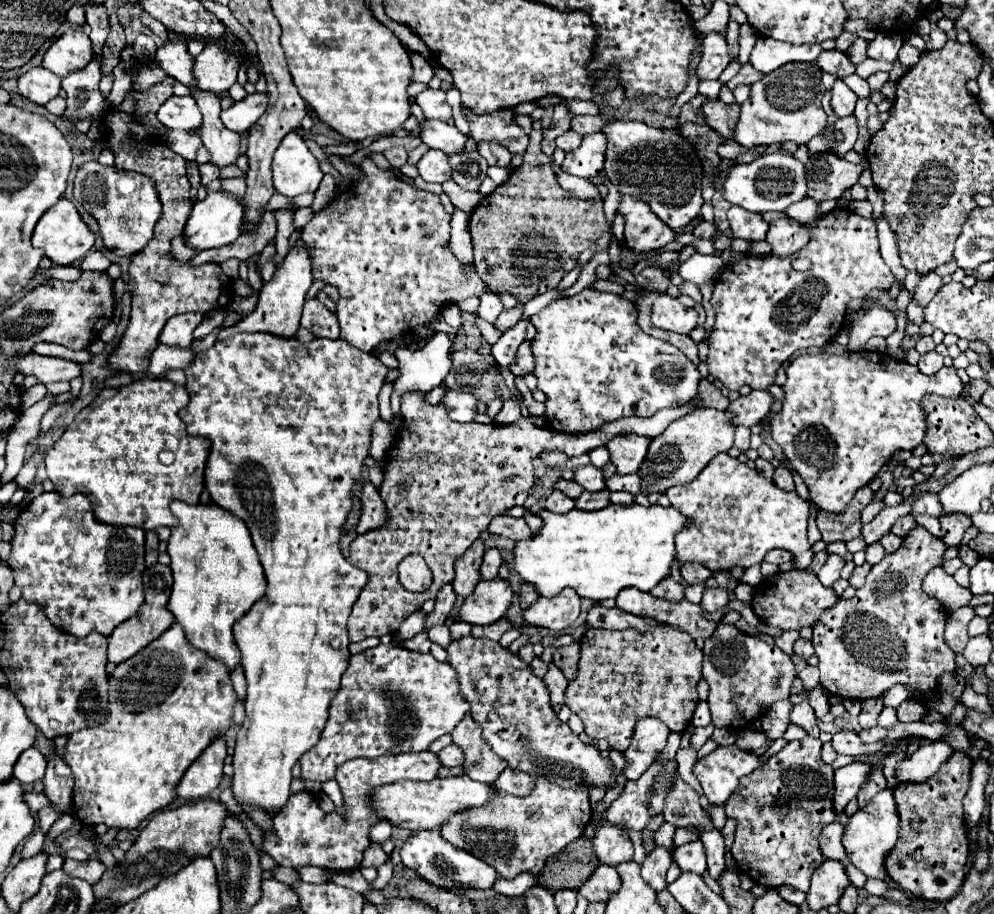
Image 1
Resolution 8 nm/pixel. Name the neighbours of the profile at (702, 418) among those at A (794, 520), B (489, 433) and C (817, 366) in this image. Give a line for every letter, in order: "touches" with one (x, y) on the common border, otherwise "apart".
A: touches (699, 472)
B: touches (672, 421)
C: apart

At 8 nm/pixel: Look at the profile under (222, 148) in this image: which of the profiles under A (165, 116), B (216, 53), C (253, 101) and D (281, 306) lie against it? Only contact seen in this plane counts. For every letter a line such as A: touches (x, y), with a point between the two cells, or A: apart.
A: touches (200, 112)
B: touches (209, 93)
C: touches (226, 127)
D: apart

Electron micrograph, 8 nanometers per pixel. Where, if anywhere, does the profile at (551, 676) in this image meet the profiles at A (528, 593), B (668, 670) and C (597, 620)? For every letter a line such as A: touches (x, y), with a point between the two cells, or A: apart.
A: apart
B: touches (564, 692)
C: apart

